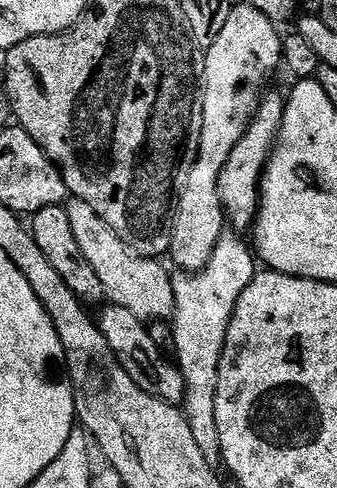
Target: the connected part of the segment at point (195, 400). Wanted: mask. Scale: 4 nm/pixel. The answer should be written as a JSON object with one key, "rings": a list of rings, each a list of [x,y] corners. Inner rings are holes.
{"rings":[[[229,227],[219,239],[207,267],[203,267],[197,273],[177,271],[172,274],[173,290],[175,291],[175,308],[171,318],[171,324],[175,335],[176,356],[175,364],[181,370],[185,380],[185,400],[183,412],[191,423],[191,431],[195,435],[195,443],[205,453],[205,456],[213,459],[220,454],[219,431],[215,427],[215,395],[219,387],[219,359],[223,355],[223,343],[227,339],[227,327],[231,323],[231,315],[235,311],[235,303],[239,303],[239,295],[247,291],[251,279],[259,272],[258,262],[252,248],[245,246],[245,241],[238,230]]]}

